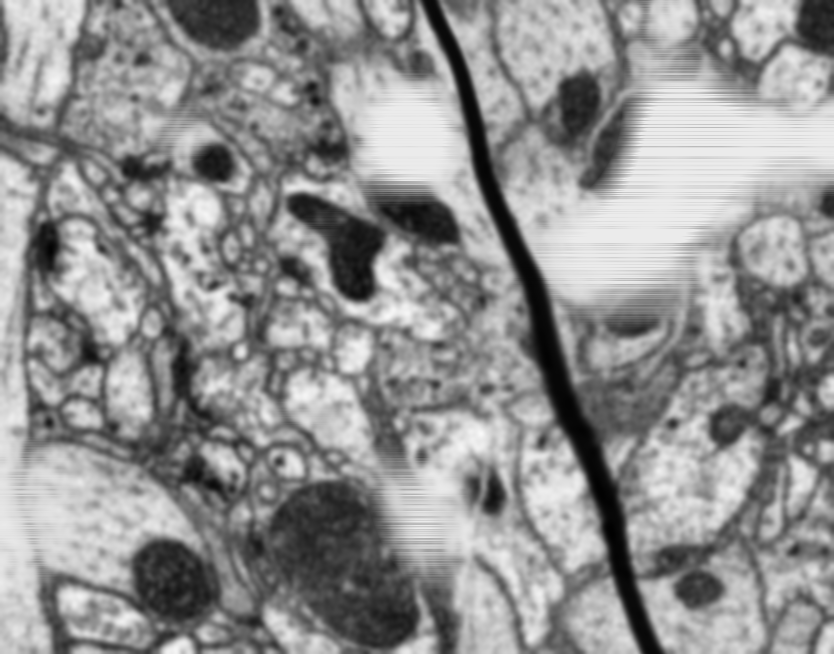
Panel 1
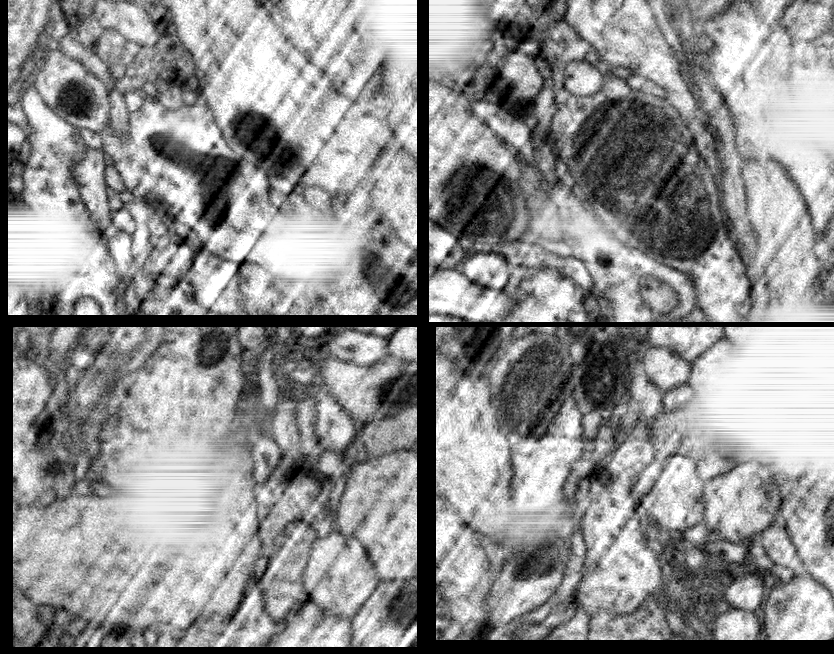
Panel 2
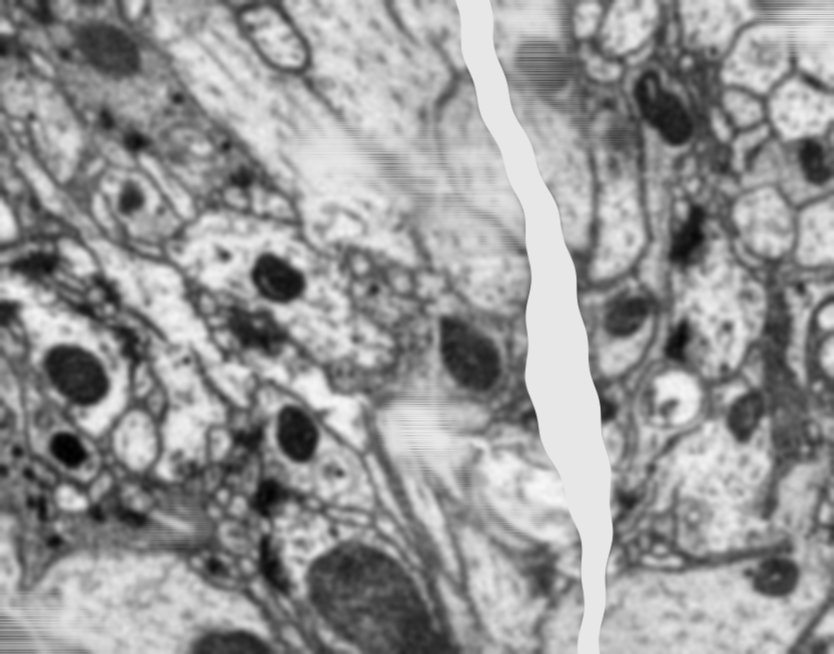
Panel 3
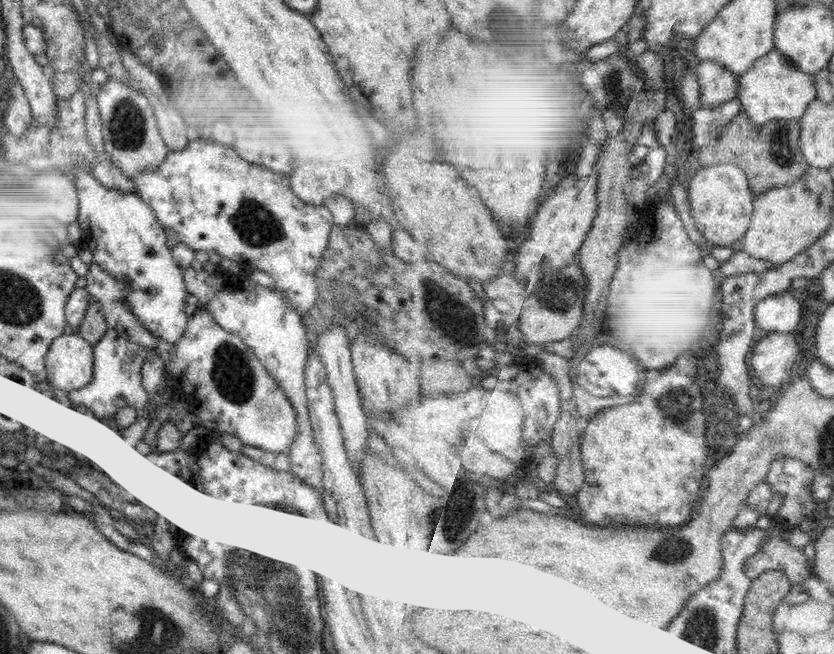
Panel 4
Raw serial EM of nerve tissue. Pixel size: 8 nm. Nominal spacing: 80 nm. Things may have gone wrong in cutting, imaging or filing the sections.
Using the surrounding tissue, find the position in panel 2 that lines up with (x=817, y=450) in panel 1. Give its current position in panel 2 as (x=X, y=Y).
(x=302, y=368)

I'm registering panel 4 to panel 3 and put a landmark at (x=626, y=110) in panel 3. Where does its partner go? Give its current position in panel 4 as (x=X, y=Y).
(x=592, y=98)

